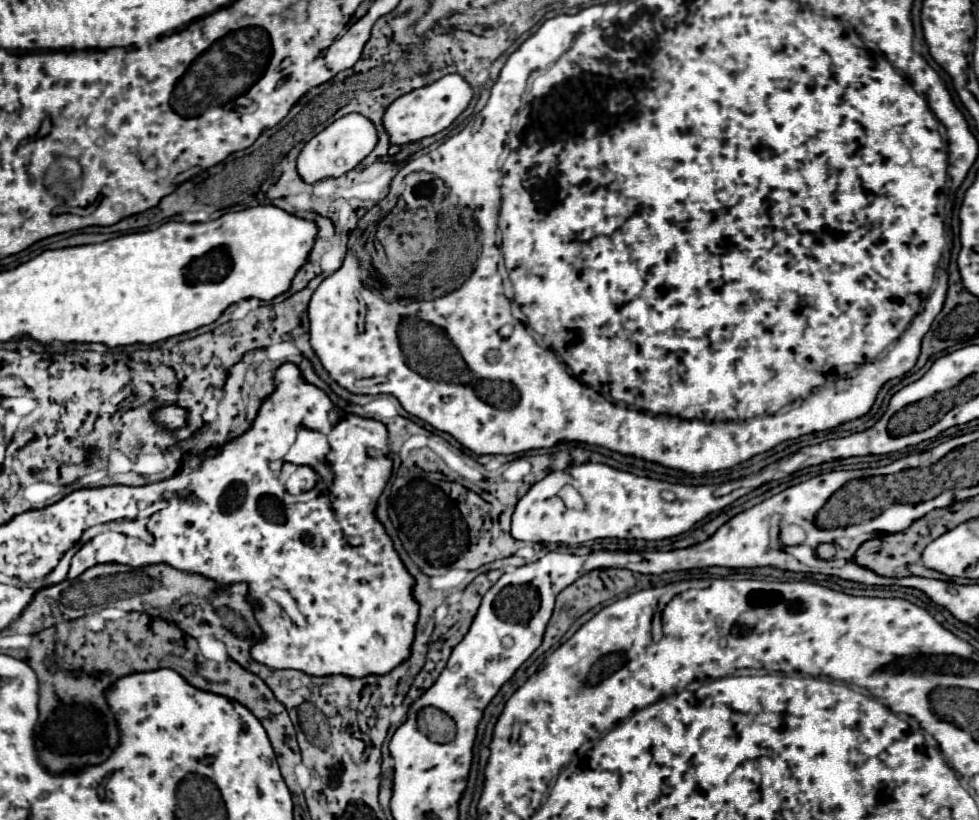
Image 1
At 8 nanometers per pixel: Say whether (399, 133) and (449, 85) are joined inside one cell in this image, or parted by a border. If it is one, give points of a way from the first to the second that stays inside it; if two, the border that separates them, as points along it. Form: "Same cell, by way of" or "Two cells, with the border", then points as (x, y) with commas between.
Same cell, by way of (398, 132), (413, 120), (422, 111)

